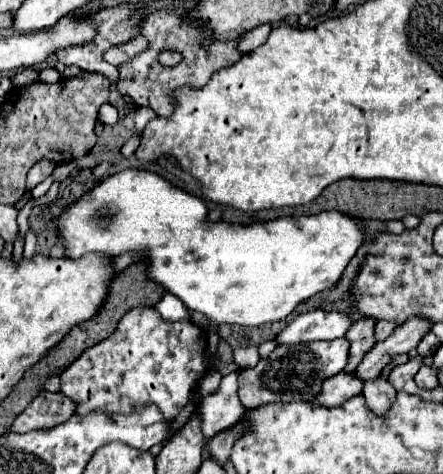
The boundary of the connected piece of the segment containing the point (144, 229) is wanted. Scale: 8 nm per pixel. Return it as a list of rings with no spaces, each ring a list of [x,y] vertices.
[[[122,170],[98,184],[90,194],[64,208],[56,218],[58,234],[64,238],[66,256],[80,258],[86,252],[106,252],[112,256],[124,252],[144,252],[148,258],[148,276],[162,284],[170,294],[178,296],[190,310],[202,312],[210,320],[210,328],[220,324],[262,326],[284,320],[300,302],[332,288],[352,256],[364,242],[364,226],[358,218],[338,214],[336,210],[314,216],[276,218],[272,222],[256,222],[250,226],[230,226],[224,222],[206,222],[206,204],[172,186],[164,178],[148,170]]]

